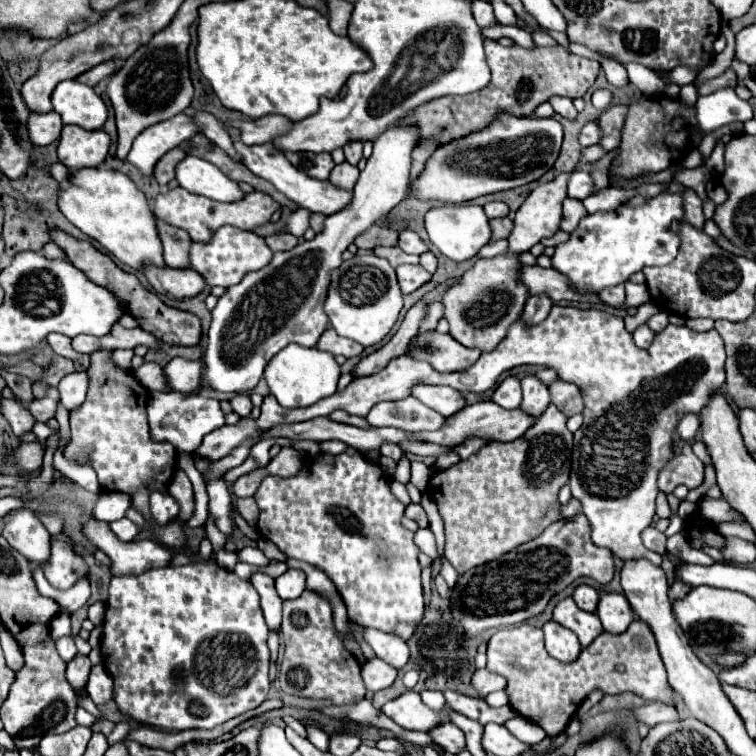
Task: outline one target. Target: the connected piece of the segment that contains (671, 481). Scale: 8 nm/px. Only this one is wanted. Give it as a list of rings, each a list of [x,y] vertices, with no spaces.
[[[689,442],[683,444],[679,456],[673,456],[669,464],[665,464],[657,482],[659,490],[665,494],[673,492],[679,484],[685,484],[689,490],[703,484],[703,462],[693,454]]]

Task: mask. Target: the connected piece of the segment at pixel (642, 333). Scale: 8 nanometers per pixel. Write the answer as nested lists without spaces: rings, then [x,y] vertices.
[[[639,326],[635,332],[633,332],[633,342],[639,346],[639,348],[647,348],[651,342],[653,342],[653,336],[655,332],[649,330],[649,326]]]

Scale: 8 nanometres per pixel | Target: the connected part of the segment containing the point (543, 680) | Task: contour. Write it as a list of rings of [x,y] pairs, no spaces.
[[[633,620],[629,630],[623,634],[603,632],[597,636],[595,642],[589,648],[583,648],[581,656],[571,664],[551,658],[543,646],[543,630],[531,624],[503,628],[493,634],[489,640],[487,658],[487,668],[507,678],[505,692],[509,694],[511,706],[527,720],[539,724],[547,736],[561,734],[577,706],[595,688],[601,688],[605,694],[633,692],[643,700],[661,702],[675,708],[681,704],[679,694],[667,684],[665,666],[651,630],[637,620]]]

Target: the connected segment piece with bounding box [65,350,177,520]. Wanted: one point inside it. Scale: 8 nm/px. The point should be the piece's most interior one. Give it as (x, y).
(112, 419)

